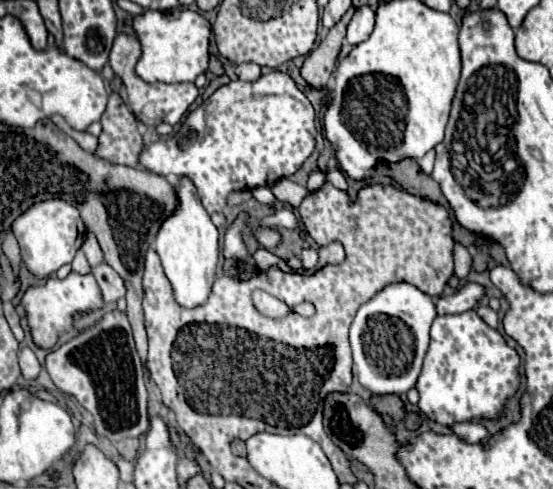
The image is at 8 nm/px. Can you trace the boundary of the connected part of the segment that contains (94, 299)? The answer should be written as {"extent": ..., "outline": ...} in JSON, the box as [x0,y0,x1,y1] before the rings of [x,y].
{"extent":[22,272,102,348],"outline":[[[72,272],[68,278],[60,280],[56,276],[46,278],[44,284],[36,286],[36,288],[28,288],[22,296],[22,306],[26,308],[28,314],[28,324],[32,328],[32,336],[34,342],[42,348],[52,348],[58,340],[58,336],[66,330],[72,328],[72,316],[74,312],[86,312],[86,310],[96,310],[102,308],[102,294],[100,288],[94,280],[92,274],[88,276],[80,276],[76,272]]]}

